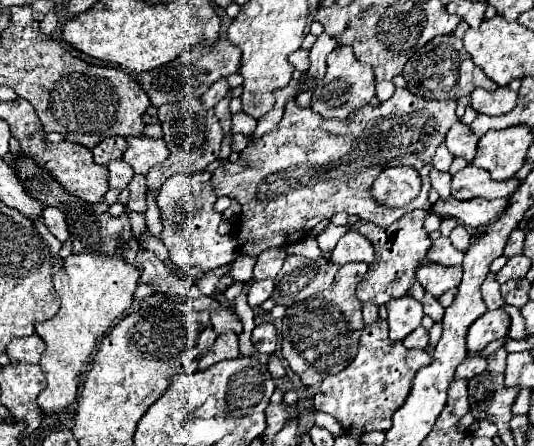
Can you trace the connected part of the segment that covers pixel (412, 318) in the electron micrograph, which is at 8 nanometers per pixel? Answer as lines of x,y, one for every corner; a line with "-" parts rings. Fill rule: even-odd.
400,297
400,299
392,299
388,307
388,323
390,323
390,339
394,341
402,341
404,337
408,337
422,319
422,305
414,299
414,297

